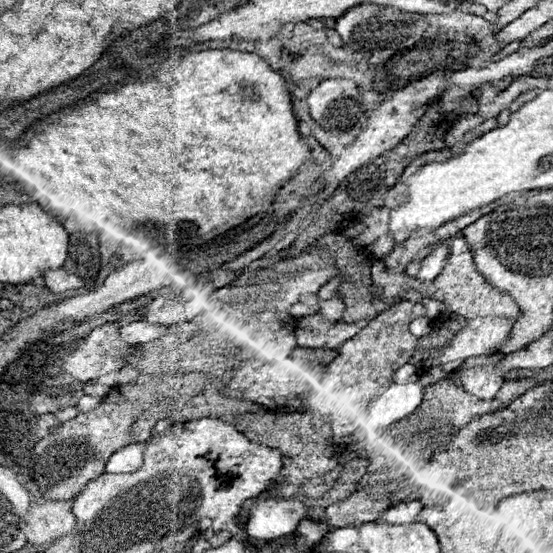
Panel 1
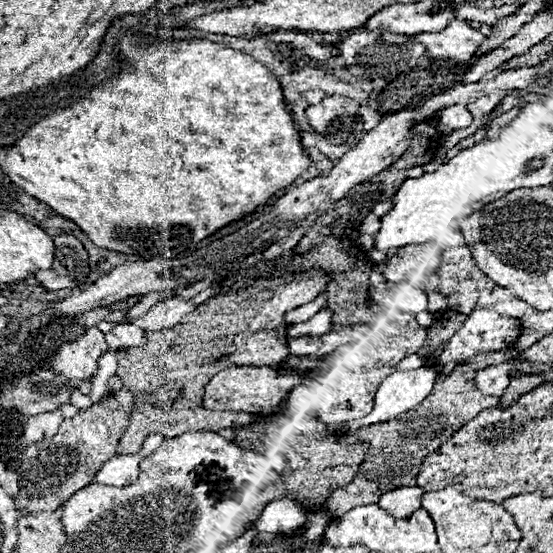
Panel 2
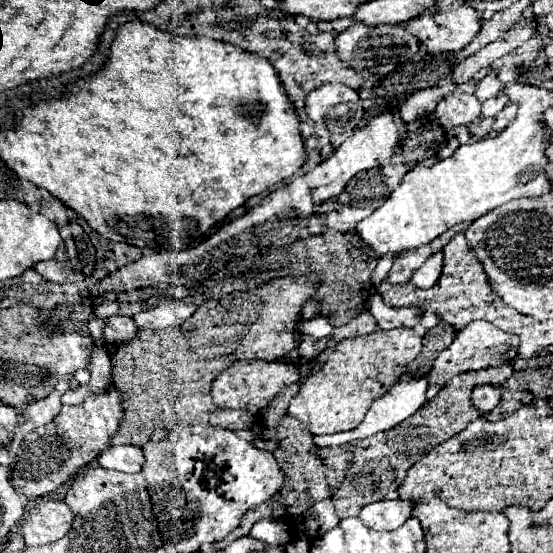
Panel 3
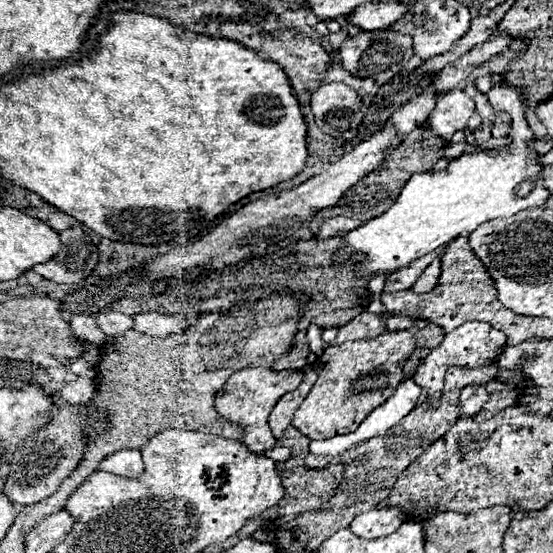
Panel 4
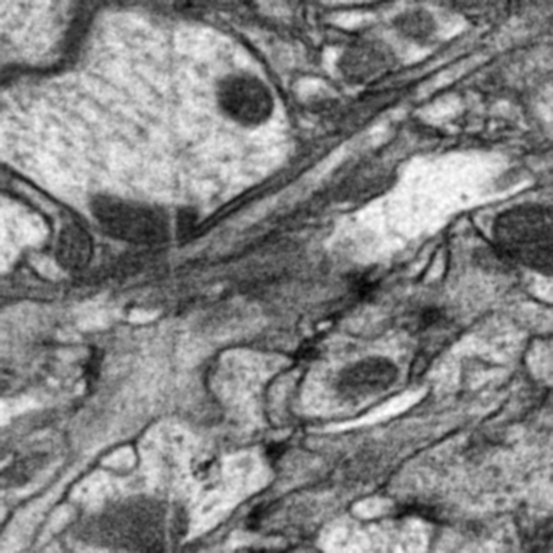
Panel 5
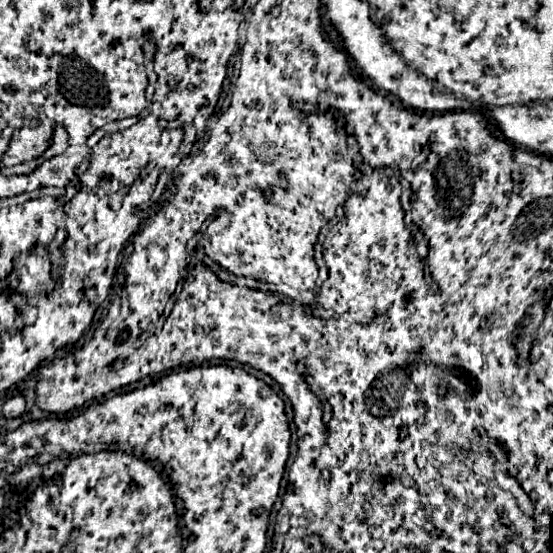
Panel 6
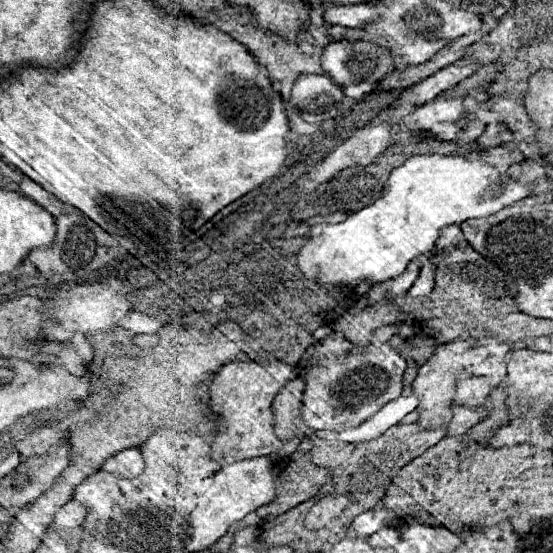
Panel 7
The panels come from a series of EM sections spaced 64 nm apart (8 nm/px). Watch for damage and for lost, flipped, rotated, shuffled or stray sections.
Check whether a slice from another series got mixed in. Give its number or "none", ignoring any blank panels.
6

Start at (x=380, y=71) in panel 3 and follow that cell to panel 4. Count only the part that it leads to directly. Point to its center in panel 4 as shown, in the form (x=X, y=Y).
(x=382, y=55)

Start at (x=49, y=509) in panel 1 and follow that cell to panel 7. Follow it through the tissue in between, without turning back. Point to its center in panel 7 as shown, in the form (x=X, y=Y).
(x=73, y=515)

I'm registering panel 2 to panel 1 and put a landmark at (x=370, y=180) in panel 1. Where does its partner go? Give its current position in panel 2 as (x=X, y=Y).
(x=372, y=193)

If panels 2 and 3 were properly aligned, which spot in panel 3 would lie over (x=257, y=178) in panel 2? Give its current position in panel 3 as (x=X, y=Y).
(x=264, y=172)

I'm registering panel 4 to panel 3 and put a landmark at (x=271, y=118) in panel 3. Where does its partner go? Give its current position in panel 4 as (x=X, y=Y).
(x=283, y=121)

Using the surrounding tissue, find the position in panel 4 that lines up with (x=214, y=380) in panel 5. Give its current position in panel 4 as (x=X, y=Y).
(x=223, y=403)

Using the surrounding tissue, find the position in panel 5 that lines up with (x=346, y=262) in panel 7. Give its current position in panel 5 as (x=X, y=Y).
(x=356, y=250)

